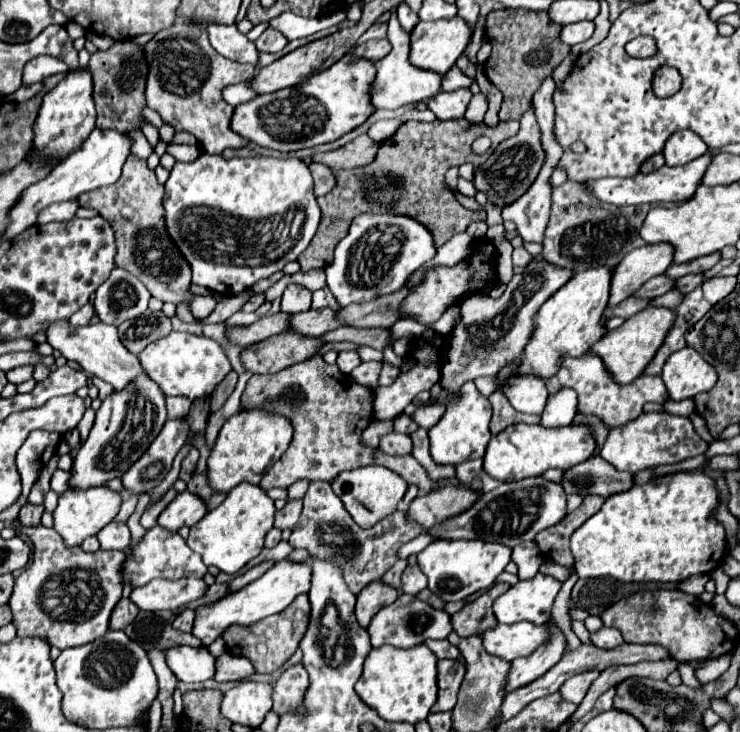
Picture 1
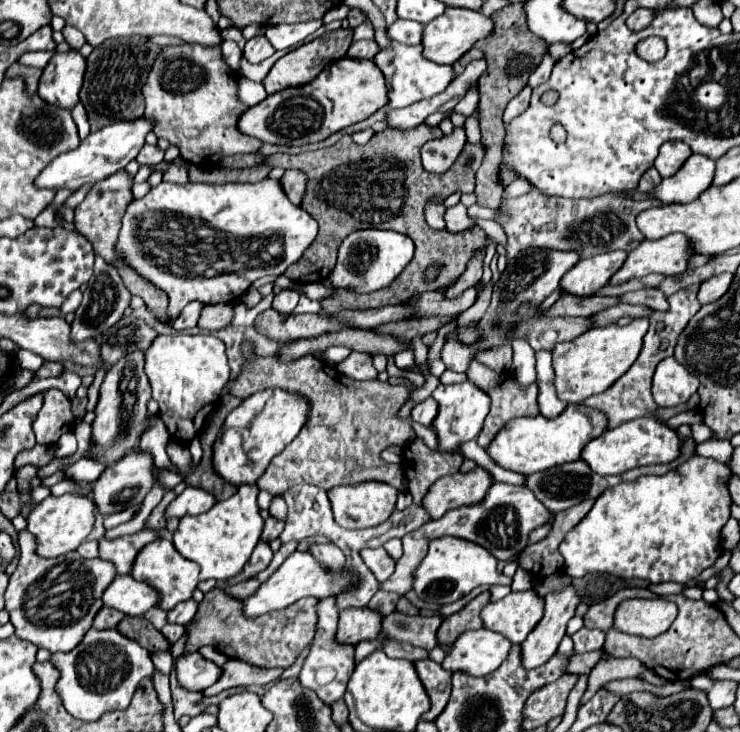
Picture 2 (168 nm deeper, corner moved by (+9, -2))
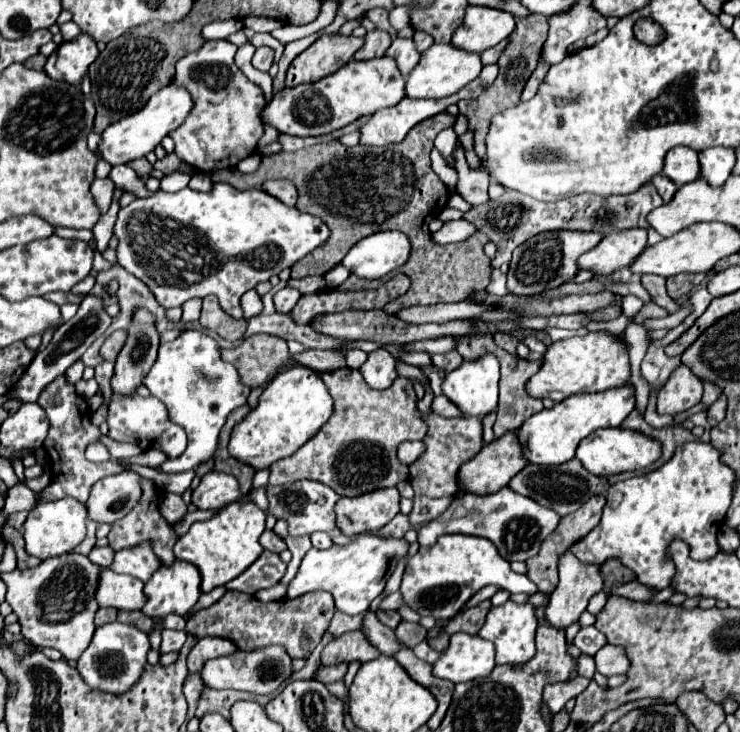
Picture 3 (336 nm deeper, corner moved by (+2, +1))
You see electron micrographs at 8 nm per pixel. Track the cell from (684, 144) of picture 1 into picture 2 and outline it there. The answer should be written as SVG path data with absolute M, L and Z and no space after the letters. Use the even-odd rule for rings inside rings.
M668 141L668 143L664 143L660 147L660 153L658 153L656 161L654 161L654 167L658 169L658 173L662 177L670 177L684 165L684 161L690 155L692 155L692 151L690 151L690 147L686 143L682 143L682 141Z

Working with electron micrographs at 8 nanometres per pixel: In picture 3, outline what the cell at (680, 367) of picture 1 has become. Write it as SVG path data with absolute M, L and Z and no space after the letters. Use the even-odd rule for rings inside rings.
M677 366L657 396L657 414L681 414L701 402L703 384L685 366Z

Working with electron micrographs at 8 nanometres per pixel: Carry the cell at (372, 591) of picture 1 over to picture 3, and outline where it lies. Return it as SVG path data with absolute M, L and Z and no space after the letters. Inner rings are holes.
M347 632L339 638L333 638L321 652L321 664L331 666L331 664L351 664L351 662L369 662L375 660L381 652L377 648L371 648L367 640L363 640L363 632Z

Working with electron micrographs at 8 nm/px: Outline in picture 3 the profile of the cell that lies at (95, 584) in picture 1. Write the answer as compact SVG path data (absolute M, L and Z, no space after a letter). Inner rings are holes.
M61 554L43 560L37 568L13 570L1 574L7 584L7 602L19 616L21 634L25 640L37 648L55 648L65 660L75 662L91 644L95 624L93 616L97 612L95 604L95 582L101 568L91 564L87 556L81 554Z

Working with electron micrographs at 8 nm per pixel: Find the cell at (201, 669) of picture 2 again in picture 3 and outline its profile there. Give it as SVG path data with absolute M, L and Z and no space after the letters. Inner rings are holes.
M263 646L251 652L237 650L231 656L219 658L219 660L209 660L203 666L201 678L207 688L233 688L233 690L243 690L251 694L273 694L285 680L289 680L293 674L291 668L291 658L287 656L287 650L283 646Z

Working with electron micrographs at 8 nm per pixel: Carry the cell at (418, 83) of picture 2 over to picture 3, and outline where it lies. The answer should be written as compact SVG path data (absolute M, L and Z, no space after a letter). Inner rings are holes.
M433 44L429 50L421 54L419 66L415 66L415 72L411 72L407 80L407 96L411 98L443 98L459 92L465 84L475 80L481 72L483 64L477 52L467 52L461 48L455 48L453 44Z

